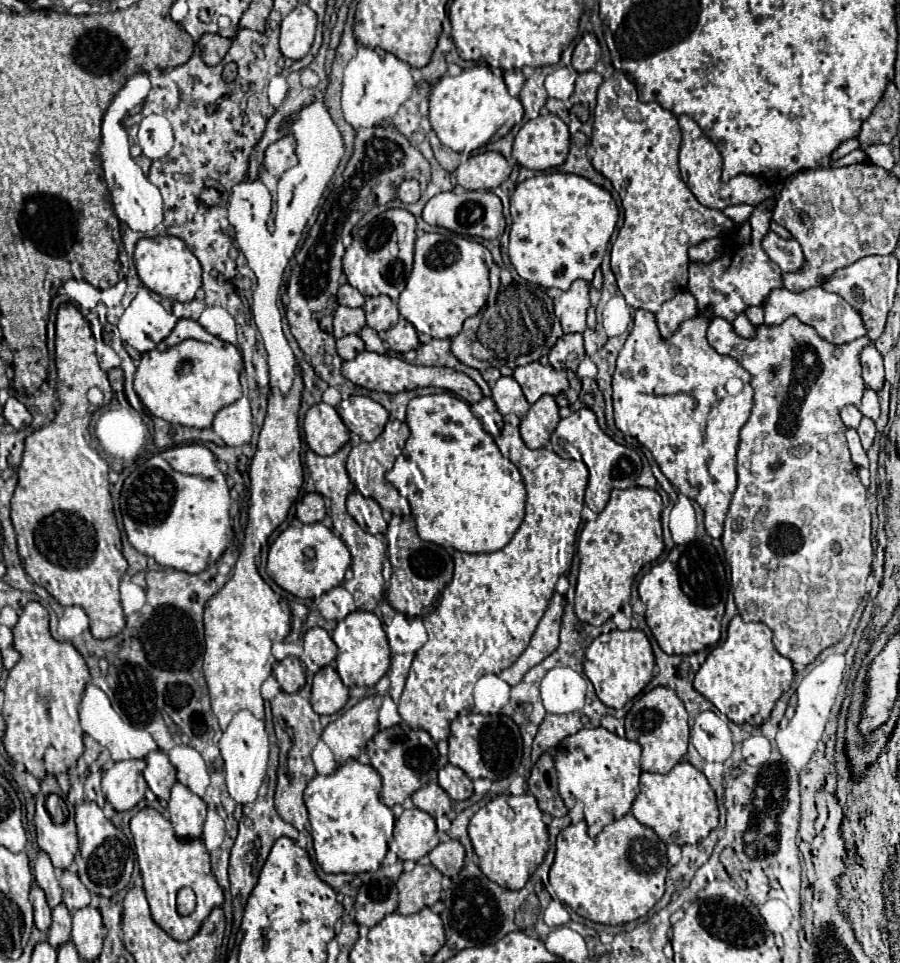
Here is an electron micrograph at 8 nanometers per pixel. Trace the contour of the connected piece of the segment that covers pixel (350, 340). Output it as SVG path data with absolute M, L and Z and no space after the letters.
M344 335L340 339L336 339L336 349L338 349L338 355L344 359L344 361L350 361L354 359L362 349L364 349L364 343L358 335Z

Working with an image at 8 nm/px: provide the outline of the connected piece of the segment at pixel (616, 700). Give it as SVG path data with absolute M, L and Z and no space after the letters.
M628 629L628 631L610 631L598 635L584 657L584 673L592 681L598 699L612 707L622 709L630 699L634 699L652 679L654 671L654 653L650 641L644 631Z

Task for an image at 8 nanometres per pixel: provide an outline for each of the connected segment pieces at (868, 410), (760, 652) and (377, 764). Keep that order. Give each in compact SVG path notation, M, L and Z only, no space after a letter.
M866 389L864 391L864 397L862 397L862 403L860 403L860 413L870 417L870 419L878 419L880 415L880 403L878 403L878 395L874 389Z
M736 615L730 621L724 645L712 649L700 665L694 677L694 687L736 725L750 723L758 727L770 717L776 701L790 689L792 681L792 661L774 649L772 631L764 623L746 623L740 615Z
M394 725L390 729L378 731L366 745L366 753L370 757L370 765L382 777L382 801L392 807L396 803L404 803L414 791L418 791L424 783L436 781L436 759L438 749L432 737L422 729L408 729L404 725Z

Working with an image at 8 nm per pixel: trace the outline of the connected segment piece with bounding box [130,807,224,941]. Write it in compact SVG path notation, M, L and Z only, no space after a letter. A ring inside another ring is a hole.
M152 807L140 809L138 815L130 819L130 831L134 837L136 857L144 879L146 899L152 909L152 919L176 941L192 939L198 933L202 921L210 915L210 911L224 903L222 889L210 871L210 855L206 853L202 839L178 839L174 835L172 823ZM182 887L192 887L196 891L196 909L186 917L178 915L176 911L176 893Z

